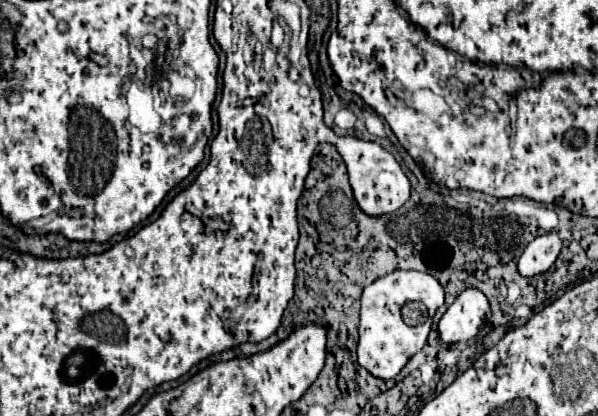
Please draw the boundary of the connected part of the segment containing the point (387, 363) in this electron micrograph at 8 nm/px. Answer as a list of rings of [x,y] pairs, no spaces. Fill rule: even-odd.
[[[393,271],[363,289],[357,361],[377,379],[393,379],[425,345],[433,315],[443,305],[443,287],[429,273]]]

